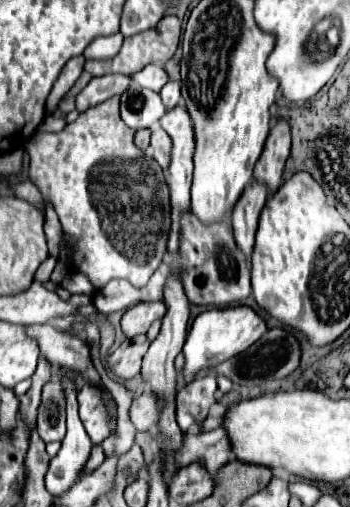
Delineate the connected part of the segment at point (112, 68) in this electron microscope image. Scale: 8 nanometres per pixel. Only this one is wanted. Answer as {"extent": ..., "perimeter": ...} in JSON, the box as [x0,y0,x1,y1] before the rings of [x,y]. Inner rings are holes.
{"extent":[85,16,181,76],"perimeter":[[[165,16],[165,18],[161,18],[161,22],[155,28],[145,30],[141,34],[135,34],[131,38],[125,38],[123,46],[115,58],[87,60],[85,70],[93,76],[105,76],[105,74],[127,74],[127,76],[131,76],[131,74],[139,72],[141,68],[145,68],[147,64],[165,64],[175,54],[177,44],[179,44],[179,36],[181,36],[181,20],[177,16]]]}

